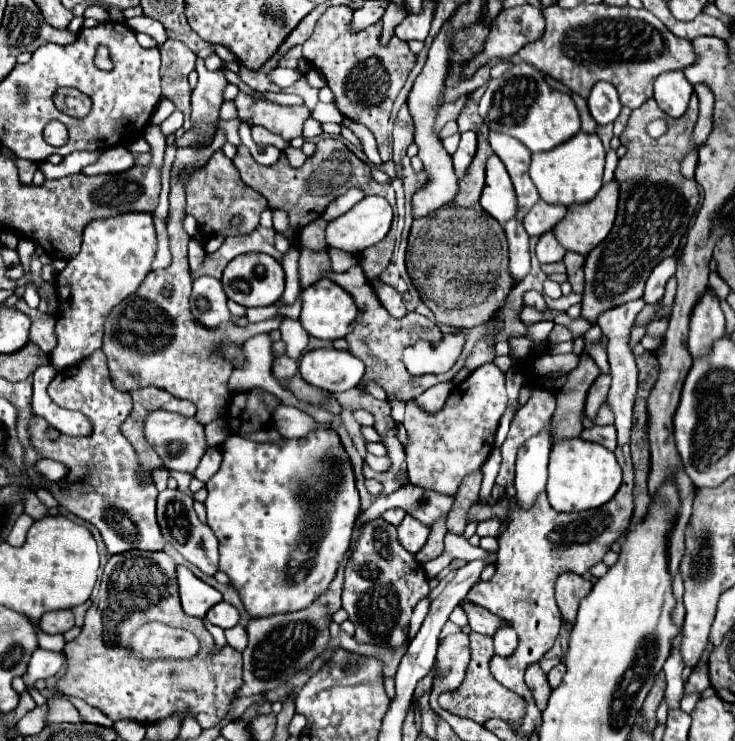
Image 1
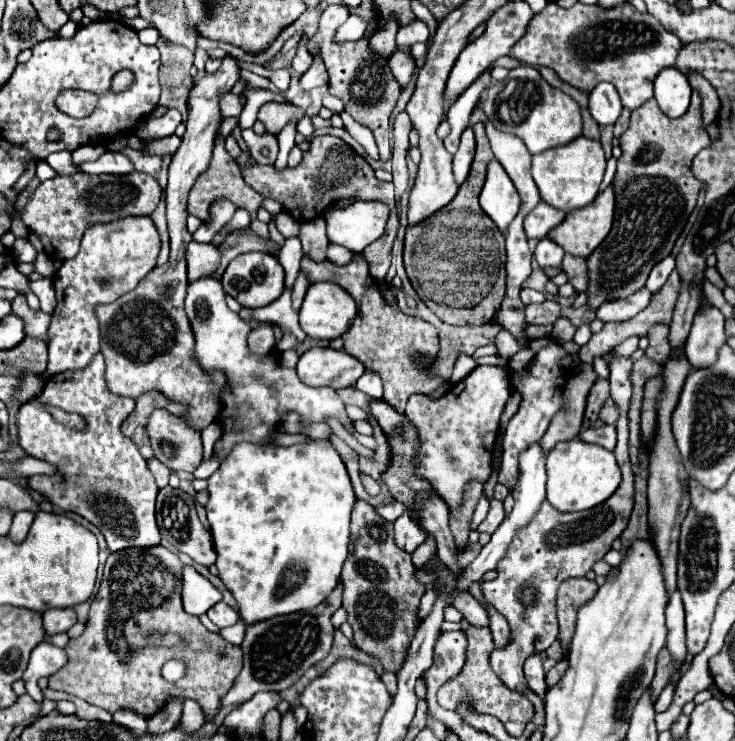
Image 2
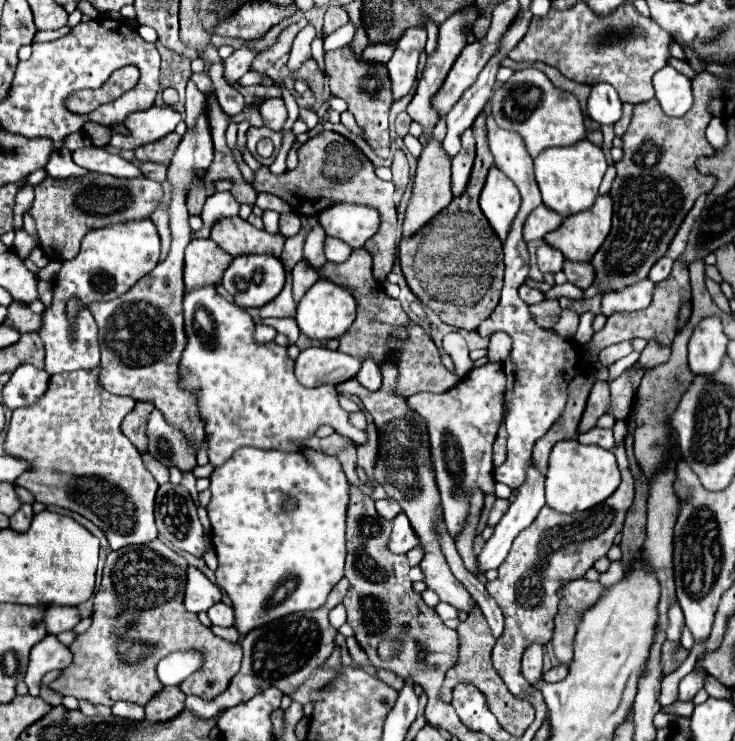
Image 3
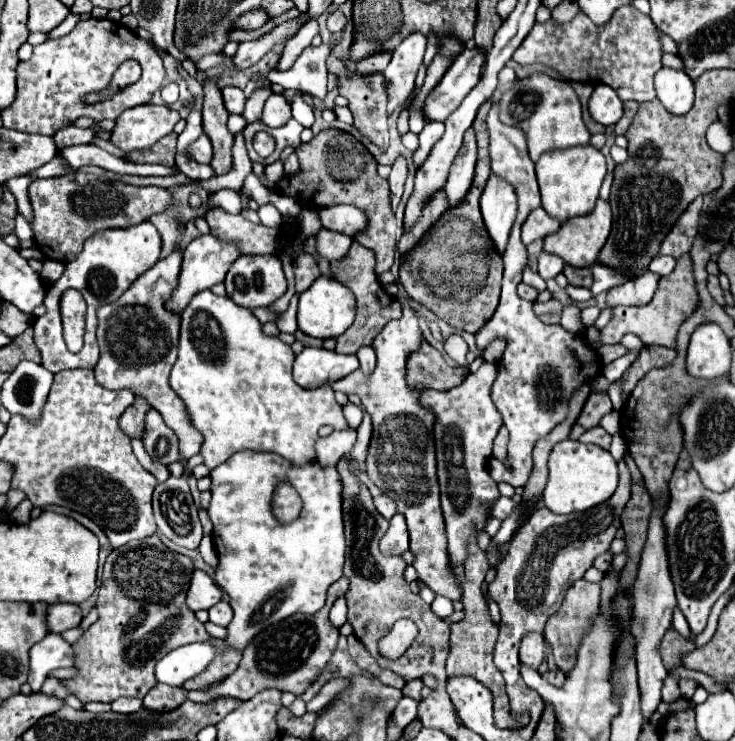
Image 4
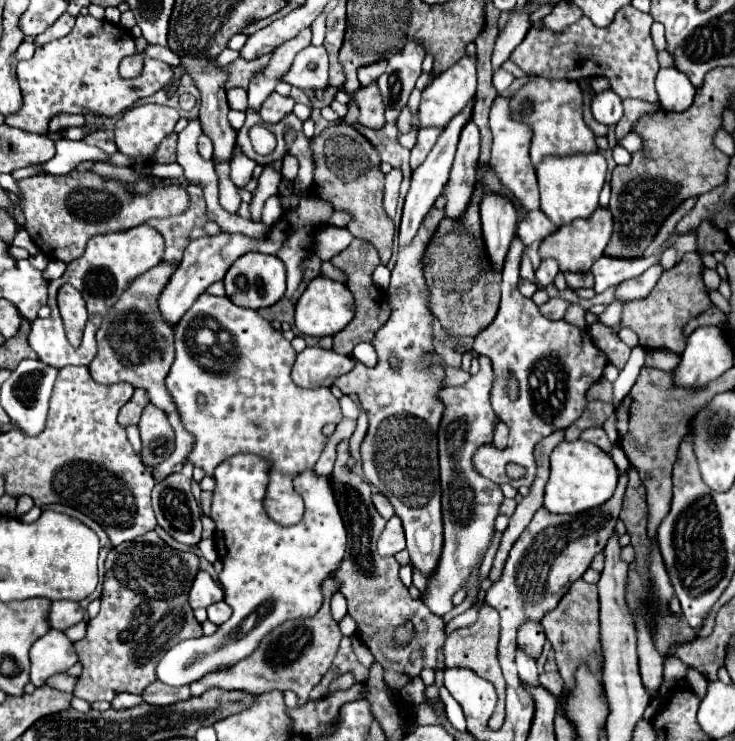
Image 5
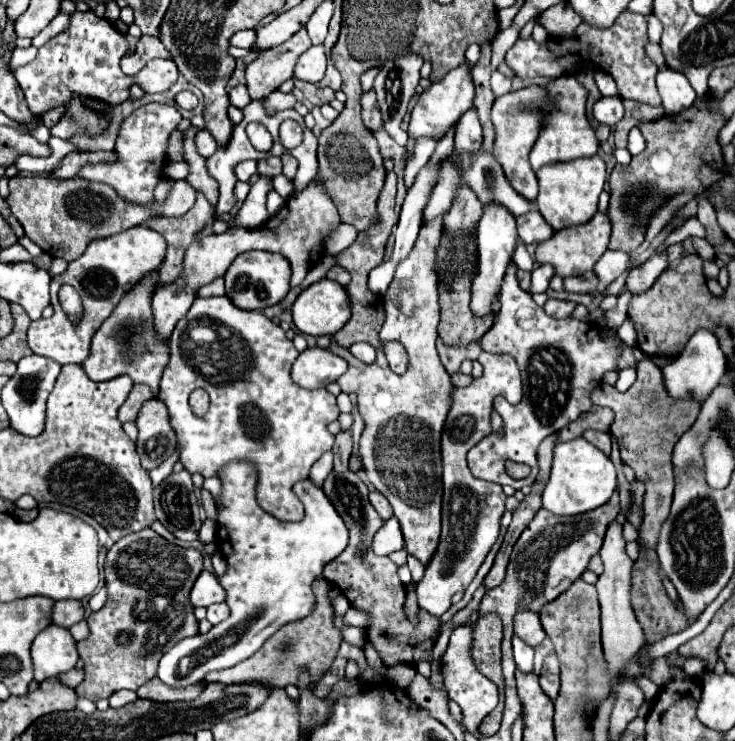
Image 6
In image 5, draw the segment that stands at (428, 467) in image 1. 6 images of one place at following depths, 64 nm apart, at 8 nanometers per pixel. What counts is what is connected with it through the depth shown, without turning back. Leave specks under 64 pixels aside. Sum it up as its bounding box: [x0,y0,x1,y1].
[422,356,504,616]

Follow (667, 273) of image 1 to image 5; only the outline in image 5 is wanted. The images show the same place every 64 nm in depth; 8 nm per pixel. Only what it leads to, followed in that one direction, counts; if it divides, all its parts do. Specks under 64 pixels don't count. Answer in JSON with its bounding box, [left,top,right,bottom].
[658,248,678,270]

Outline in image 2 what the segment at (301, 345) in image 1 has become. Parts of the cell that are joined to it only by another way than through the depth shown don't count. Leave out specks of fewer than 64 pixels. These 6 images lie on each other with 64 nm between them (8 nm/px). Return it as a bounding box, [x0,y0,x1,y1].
[252,290,306,346]

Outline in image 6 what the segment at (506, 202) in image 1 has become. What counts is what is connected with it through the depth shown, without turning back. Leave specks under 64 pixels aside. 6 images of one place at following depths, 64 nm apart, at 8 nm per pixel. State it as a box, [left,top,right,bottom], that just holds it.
[472,204,518,316]

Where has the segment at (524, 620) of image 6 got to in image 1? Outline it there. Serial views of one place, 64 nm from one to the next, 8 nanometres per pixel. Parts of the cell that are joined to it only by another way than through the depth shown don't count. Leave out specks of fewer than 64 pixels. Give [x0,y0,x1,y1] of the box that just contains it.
[526,664,552,710]

